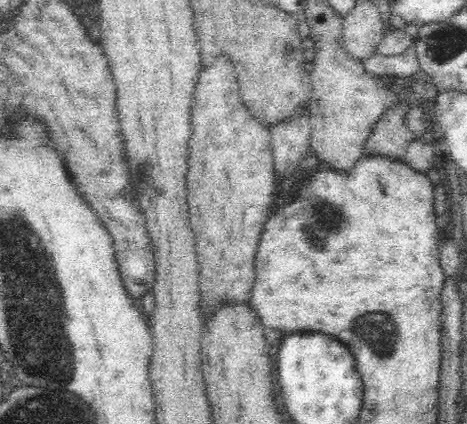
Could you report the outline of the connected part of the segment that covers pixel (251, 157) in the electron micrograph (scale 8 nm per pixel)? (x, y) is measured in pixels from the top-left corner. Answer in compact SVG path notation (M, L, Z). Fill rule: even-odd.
M220 58L213 67L202 70L195 82L193 100L191 102L191 119L193 122L191 139L187 146L188 153L188 169L185 174L185 187L186 187L186 204L188 211L188 226L192 231L192 238L194 239L195 257L197 258L197 268L199 270L199 310L201 311L201 320L203 323L203 329L209 329L210 324L216 320L216 316L220 312L224 312L226 308L238 308L238 305L248 304L251 296L251 287L255 280L256 274L256 252L260 243L260 237L263 235L266 223L269 221L273 211L274 184L272 170L272 151L270 148L270 137L268 129L260 126L256 120L252 118L250 113L244 110L240 98L238 98L238 82L236 82L236 76L230 68L230 63L225 58Z

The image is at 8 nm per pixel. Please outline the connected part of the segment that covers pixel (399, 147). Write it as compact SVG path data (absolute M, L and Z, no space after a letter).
M395 110L384 114L366 141L365 156L394 162L400 160L414 137L402 120L403 117Z

